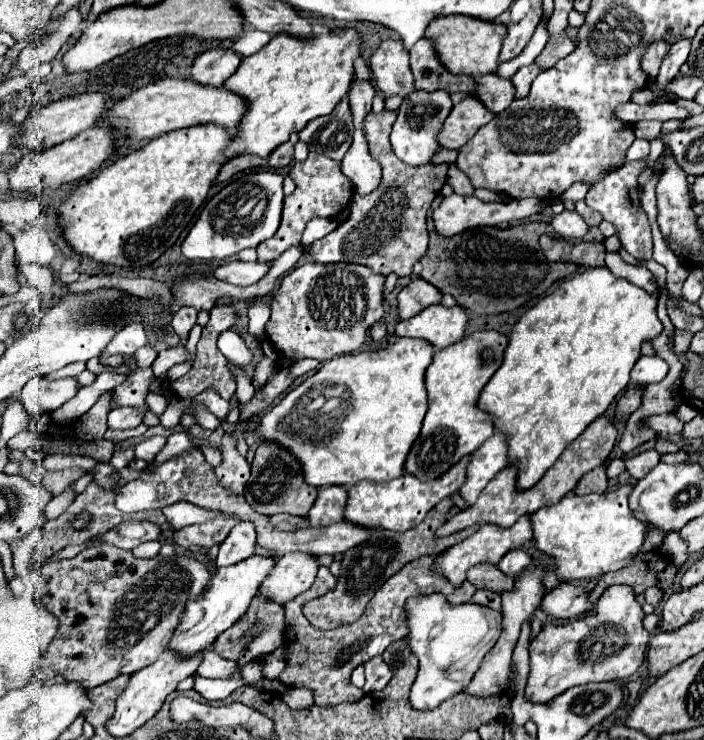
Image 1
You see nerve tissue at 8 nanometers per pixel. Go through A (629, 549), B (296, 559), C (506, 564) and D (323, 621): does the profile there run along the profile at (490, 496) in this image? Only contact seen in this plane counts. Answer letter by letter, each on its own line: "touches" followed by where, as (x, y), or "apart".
A: touches (551, 504)
B: apart
C: apart
D: touches (452, 533)

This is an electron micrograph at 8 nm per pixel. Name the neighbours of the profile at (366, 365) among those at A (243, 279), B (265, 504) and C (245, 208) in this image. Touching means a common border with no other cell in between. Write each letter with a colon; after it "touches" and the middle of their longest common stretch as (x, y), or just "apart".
A: apart
B: touches (295, 459)
C: apart

